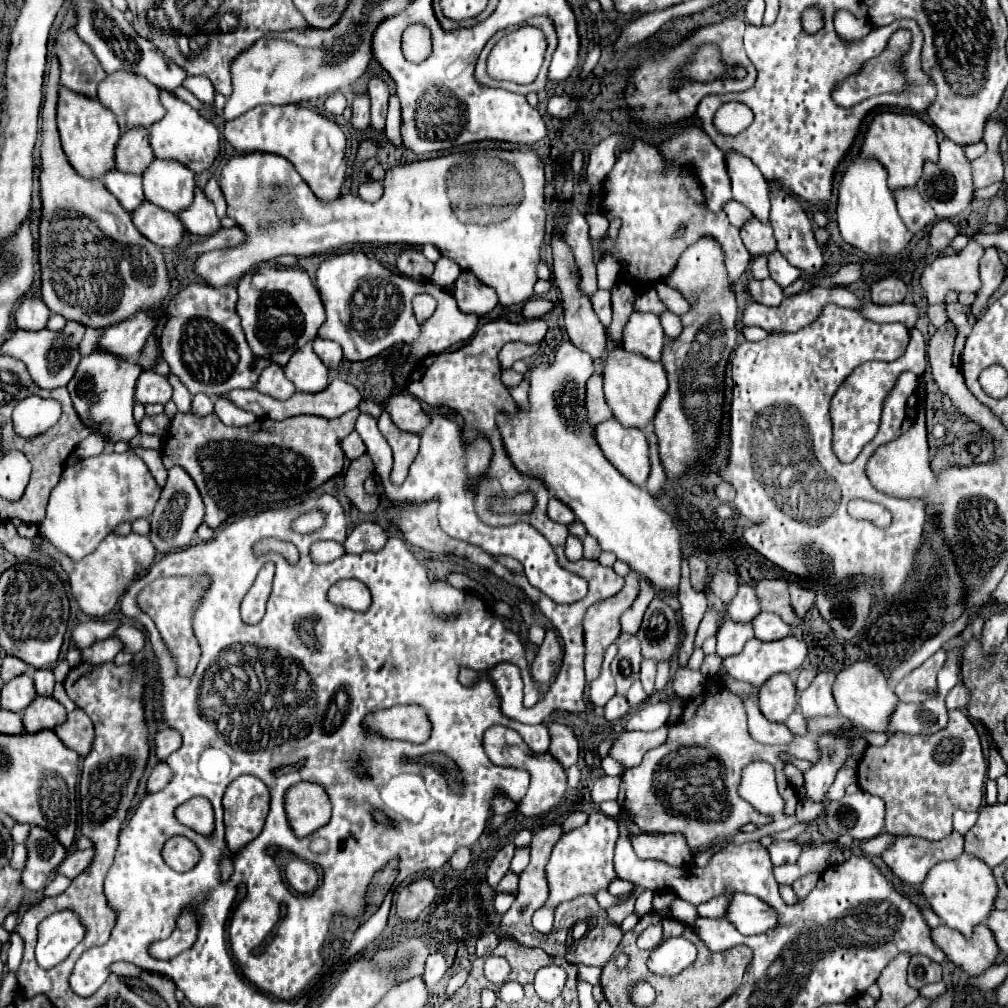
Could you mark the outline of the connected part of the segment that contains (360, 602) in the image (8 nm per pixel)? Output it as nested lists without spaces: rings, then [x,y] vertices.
[[[340,580],[340,582],[336,582],[328,592],[328,600],[332,604],[346,606],[346,608],[352,608],[356,612],[368,610],[370,602],[372,602],[368,586],[364,582],[358,582],[358,580]]]

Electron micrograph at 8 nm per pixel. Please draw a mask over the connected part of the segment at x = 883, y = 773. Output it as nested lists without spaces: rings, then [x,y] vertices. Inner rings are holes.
[[[962,710],[948,712],[948,726],[930,736],[910,736],[910,734],[890,734],[888,744],[884,748],[868,746],[858,762],[858,784],[864,792],[880,796],[886,804],[884,830],[892,836],[896,834],[912,834],[928,840],[946,838],[952,832],[952,814],[956,810],[978,812],[984,794],[982,786],[986,782],[986,762],[980,748],[980,738],[970,722],[970,718]]]

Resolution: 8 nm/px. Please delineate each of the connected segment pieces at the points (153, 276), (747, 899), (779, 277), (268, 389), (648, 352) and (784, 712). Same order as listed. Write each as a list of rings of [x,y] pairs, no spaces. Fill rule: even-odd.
[[[52,58],[48,86],[42,102],[42,146],[40,146],[42,214],[38,224],[38,252],[42,272],[42,300],[52,312],[64,316],[66,320],[76,320],[90,328],[106,328],[130,318],[138,310],[160,306],[160,302],[168,294],[170,280],[166,274],[160,248],[134,228],[130,212],[118,204],[118,200],[106,190],[102,180],[84,180],[70,166],[66,154],[62,152],[56,130],[58,88],[60,88],[60,70],[56,58]]]
[[[736,892],[728,904],[728,916],[726,916],[740,934],[752,936],[762,934],[776,926],[776,912],[762,900],[750,894]]]
[[[780,250],[772,252],[772,256],[768,256],[768,270],[770,270],[770,278],[776,280],[782,288],[792,284],[802,274],[802,272],[798,272],[798,268],[792,268],[792,264],[788,264],[788,260],[784,260],[784,256],[780,256]]]
[[[270,364],[262,370],[262,374],[256,382],[256,390],[260,390],[262,394],[268,394],[272,398],[278,398],[278,400],[286,400],[292,396],[292,392],[296,392],[294,384],[284,376],[280,364]]]
[[[634,310],[628,324],[624,326],[622,344],[630,352],[642,354],[650,360],[660,360],[664,346],[664,330],[658,316],[652,312]]]
[[[790,674],[770,676],[758,688],[758,706],[772,722],[784,722],[796,710],[796,686]]]

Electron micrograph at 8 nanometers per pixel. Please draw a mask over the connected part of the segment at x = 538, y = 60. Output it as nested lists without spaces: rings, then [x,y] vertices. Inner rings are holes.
[[[522,26],[504,36],[488,56],[488,76],[492,80],[508,80],[530,84],[536,80],[546,52],[546,38],[538,28]]]

